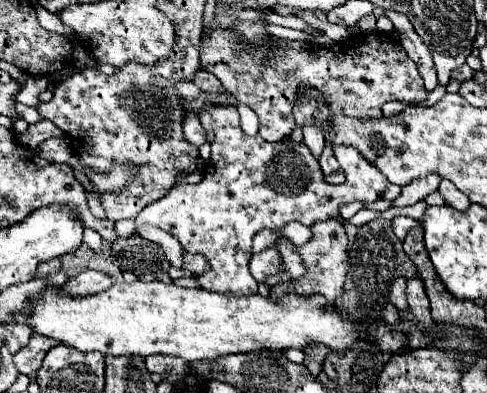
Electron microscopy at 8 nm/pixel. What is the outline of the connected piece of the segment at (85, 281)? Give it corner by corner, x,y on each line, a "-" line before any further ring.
83,270
77,276
71,276
65,284
63,290
71,296
79,296
79,294
97,294
101,290
107,290
109,286
113,286
113,276
99,272
99,270

